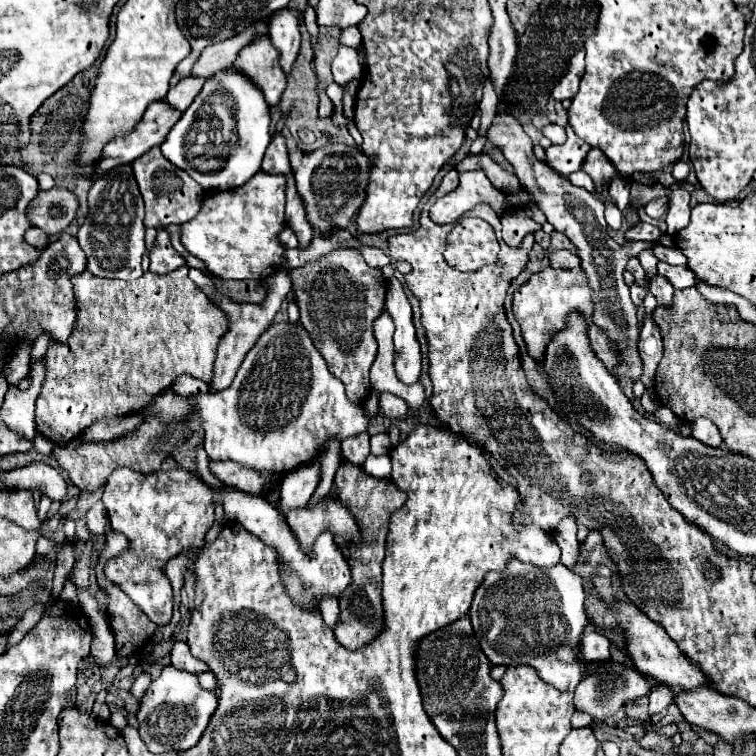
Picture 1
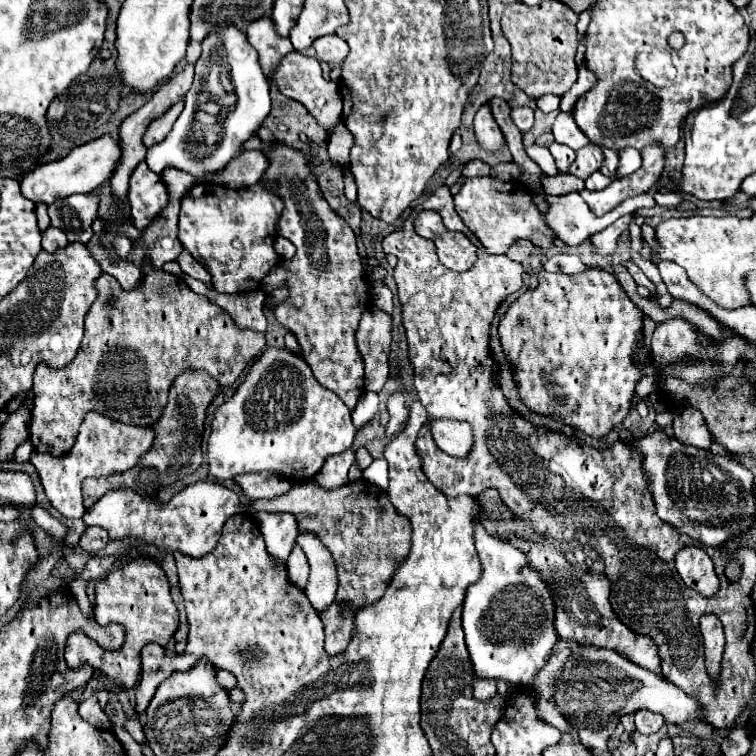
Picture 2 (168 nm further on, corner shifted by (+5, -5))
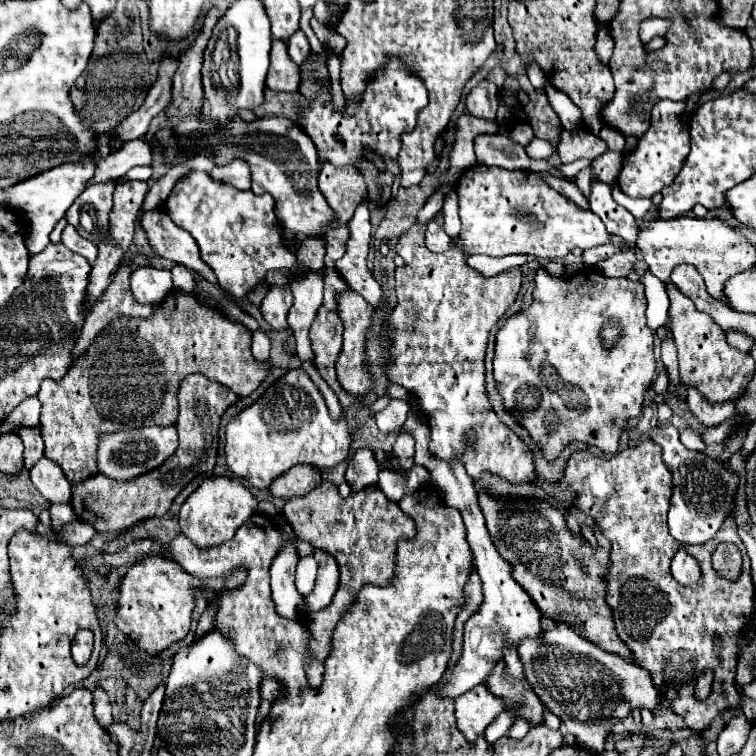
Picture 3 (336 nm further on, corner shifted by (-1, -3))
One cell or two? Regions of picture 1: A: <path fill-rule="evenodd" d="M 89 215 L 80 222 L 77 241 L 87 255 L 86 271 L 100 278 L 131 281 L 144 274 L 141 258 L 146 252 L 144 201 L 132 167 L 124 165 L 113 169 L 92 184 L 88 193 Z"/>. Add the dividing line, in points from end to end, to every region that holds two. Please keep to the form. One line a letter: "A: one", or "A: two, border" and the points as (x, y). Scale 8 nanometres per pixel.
A: one

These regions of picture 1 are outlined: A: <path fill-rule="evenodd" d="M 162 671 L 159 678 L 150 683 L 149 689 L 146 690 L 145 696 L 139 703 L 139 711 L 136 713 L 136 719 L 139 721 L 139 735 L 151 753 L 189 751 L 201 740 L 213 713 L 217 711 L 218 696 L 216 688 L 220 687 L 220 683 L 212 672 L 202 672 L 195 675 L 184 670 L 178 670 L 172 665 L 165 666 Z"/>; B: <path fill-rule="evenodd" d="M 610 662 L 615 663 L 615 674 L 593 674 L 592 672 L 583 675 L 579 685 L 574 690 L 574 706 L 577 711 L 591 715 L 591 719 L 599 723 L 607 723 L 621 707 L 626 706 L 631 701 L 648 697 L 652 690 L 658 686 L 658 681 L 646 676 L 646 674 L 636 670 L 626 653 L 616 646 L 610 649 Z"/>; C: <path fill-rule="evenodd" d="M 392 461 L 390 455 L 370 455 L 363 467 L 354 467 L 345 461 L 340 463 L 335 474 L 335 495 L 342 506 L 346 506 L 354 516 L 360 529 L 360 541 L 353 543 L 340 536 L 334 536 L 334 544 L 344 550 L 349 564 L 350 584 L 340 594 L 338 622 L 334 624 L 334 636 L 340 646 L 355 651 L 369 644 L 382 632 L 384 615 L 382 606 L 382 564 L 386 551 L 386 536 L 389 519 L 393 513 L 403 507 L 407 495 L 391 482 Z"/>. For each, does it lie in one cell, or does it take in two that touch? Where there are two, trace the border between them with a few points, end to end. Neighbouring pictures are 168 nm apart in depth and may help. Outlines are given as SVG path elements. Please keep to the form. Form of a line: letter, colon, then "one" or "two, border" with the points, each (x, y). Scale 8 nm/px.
A: two, border (196, 675), (198, 683), (202, 687), (215, 691)
B: one
C: two, border (362, 467), (370, 475), (387, 477), (389, 479)

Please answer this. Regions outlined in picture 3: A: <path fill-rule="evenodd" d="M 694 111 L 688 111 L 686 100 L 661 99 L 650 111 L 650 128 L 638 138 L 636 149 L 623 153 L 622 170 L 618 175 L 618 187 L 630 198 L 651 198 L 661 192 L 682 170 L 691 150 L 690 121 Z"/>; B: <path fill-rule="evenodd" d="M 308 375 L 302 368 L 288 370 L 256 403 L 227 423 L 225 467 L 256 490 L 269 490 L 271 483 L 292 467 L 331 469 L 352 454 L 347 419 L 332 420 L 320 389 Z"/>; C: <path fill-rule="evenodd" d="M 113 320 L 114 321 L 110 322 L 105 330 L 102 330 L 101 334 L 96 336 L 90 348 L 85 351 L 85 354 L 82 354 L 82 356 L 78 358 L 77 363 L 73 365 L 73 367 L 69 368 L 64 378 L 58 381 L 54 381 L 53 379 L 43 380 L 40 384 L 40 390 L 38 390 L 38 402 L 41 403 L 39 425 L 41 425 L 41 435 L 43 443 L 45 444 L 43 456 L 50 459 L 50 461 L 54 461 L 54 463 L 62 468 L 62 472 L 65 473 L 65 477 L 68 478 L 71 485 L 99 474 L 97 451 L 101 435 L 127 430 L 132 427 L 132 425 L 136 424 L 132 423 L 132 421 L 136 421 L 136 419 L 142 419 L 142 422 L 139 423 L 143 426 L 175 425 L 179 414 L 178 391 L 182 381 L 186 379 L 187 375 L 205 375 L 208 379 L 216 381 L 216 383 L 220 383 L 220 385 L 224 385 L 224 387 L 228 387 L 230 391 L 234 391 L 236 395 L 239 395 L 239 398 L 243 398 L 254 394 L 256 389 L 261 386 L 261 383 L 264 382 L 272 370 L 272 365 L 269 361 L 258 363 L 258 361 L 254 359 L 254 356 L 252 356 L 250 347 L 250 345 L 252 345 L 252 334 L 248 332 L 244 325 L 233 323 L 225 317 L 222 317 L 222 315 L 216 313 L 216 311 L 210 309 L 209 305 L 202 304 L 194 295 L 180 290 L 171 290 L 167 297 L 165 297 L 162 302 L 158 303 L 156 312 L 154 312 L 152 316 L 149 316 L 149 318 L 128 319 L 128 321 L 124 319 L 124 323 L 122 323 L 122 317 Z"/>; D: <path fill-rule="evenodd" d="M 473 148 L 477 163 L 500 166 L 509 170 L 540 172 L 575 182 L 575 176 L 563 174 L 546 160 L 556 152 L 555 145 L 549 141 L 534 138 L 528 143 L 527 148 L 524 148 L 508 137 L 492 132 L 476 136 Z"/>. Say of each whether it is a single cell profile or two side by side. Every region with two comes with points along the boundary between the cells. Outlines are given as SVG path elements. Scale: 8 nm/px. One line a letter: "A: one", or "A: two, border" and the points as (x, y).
A: one
B: one
C: one
D: two, border (526, 148), (526, 154), (531, 159), (545, 160)

